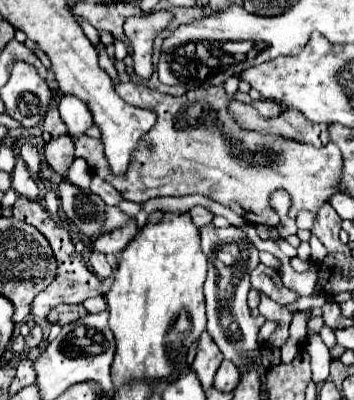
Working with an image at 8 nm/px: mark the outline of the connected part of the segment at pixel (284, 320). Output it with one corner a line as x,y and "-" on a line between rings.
259,292
261,302
259,302
259,312
267,318
267,320
275,320
277,329
269,338
268,343
274,347
281,348
289,337
289,325
291,323
291,314
285,310
285,306
275,304
269,296
265,296
263,292

